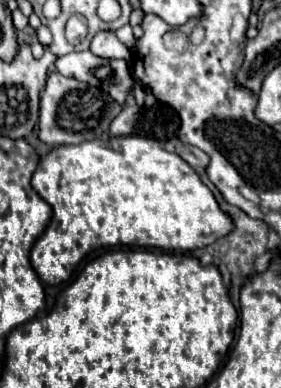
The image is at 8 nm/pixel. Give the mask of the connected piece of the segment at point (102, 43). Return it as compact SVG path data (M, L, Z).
M112 31L96 33L90 43L90 51L106 59L130 59L130 51L126 49L124 43L118 41L118 37Z

